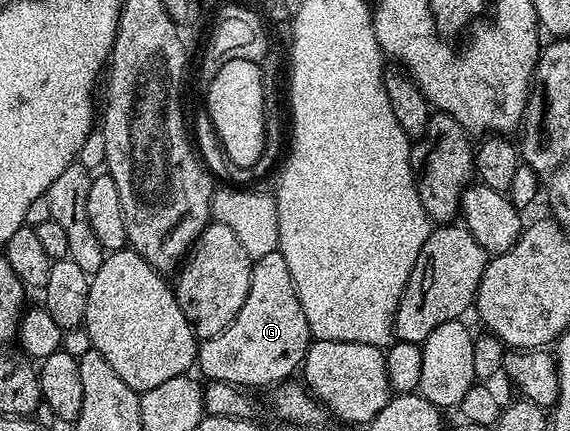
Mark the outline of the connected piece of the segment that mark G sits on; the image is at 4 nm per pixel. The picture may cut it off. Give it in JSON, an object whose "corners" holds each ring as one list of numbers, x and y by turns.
{"corners":[[272,249,257,256,253,265,248,297,244,297,240,313,236,313,232,325,228,325,224,333,199,342,196,367,206,374,207,380,224,381,243,389,270,389,287,382,293,376,290,374,305,364,312,336,288,261,284,261,281,251]]}

